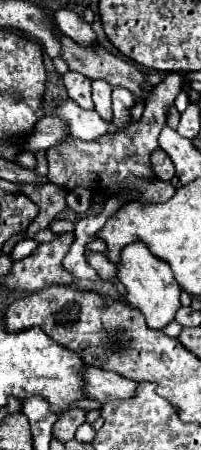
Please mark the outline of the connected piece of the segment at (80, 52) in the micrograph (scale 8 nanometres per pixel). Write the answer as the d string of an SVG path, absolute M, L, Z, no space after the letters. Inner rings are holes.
M61 32L57 34L59 34L59 44L61 44L61 58L67 62L69 70L81 72L83 76L91 80L103 78L111 82L113 86L123 86L131 90L135 96L141 96L143 92L145 94L151 92L151 86L143 84L143 74L127 60L113 56L101 44L93 44L91 48L87 48L87 46L77 44L69 36L63 36Z

